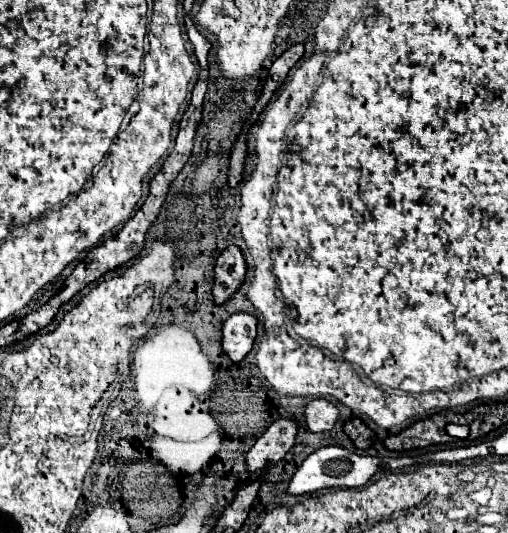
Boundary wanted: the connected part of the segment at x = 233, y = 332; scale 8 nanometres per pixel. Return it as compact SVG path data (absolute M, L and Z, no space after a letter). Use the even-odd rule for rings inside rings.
M233 314L223 324L223 352L233 364L239 364L253 346L257 318L251 314Z

